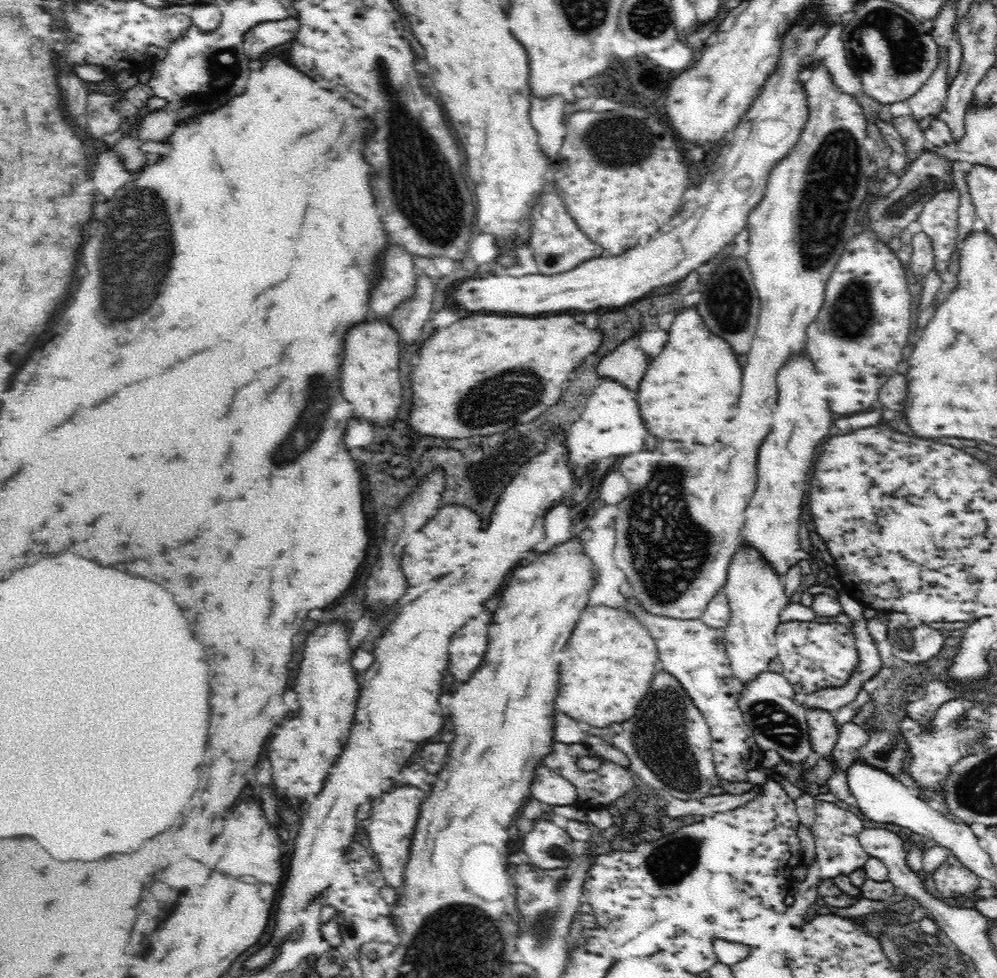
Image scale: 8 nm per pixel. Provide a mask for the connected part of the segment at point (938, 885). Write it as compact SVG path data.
M946 857L931 876L933 876L930 882L932 889L945 897L962 898L964 903L980 899L973 893L980 887L978 876L955 858Z

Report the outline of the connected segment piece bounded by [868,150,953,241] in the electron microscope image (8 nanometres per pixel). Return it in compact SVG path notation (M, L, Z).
M924 150L909 163L906 173L899 177L898 187L885 197L876 196L868 206L872 231L876 232L880 241L889 241L894 236L900 236L902 232L906 232L906 226L910 222L917 220L924 204L937 192L950 188L952 184L951 162L934 151Z

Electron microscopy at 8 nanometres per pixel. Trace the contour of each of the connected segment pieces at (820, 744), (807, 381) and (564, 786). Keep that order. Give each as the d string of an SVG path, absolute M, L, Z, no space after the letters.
M819 708L807 709L806 722L810 737L810 746L817 758L832 761L832 751L838 738L838 726L834 714Z
M806 353L793 355L776 374L778 402L774 405L774 424L758 448L756 492L745 506L746 522L741 532L743 544L756 547L782 577L799 561L811 560L800 547L796 526L804 504L804 488L808 488L808 454L812 464L816 446L822 440L818 436L828 436L826 432L834 420L826 388L822 388L810 357Z
M542 764L536 767L530 790L533 798L552 806L575 804L578 796L575 786L569 780Z

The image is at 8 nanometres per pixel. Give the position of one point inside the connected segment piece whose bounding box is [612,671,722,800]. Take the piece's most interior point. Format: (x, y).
(668, 742)

